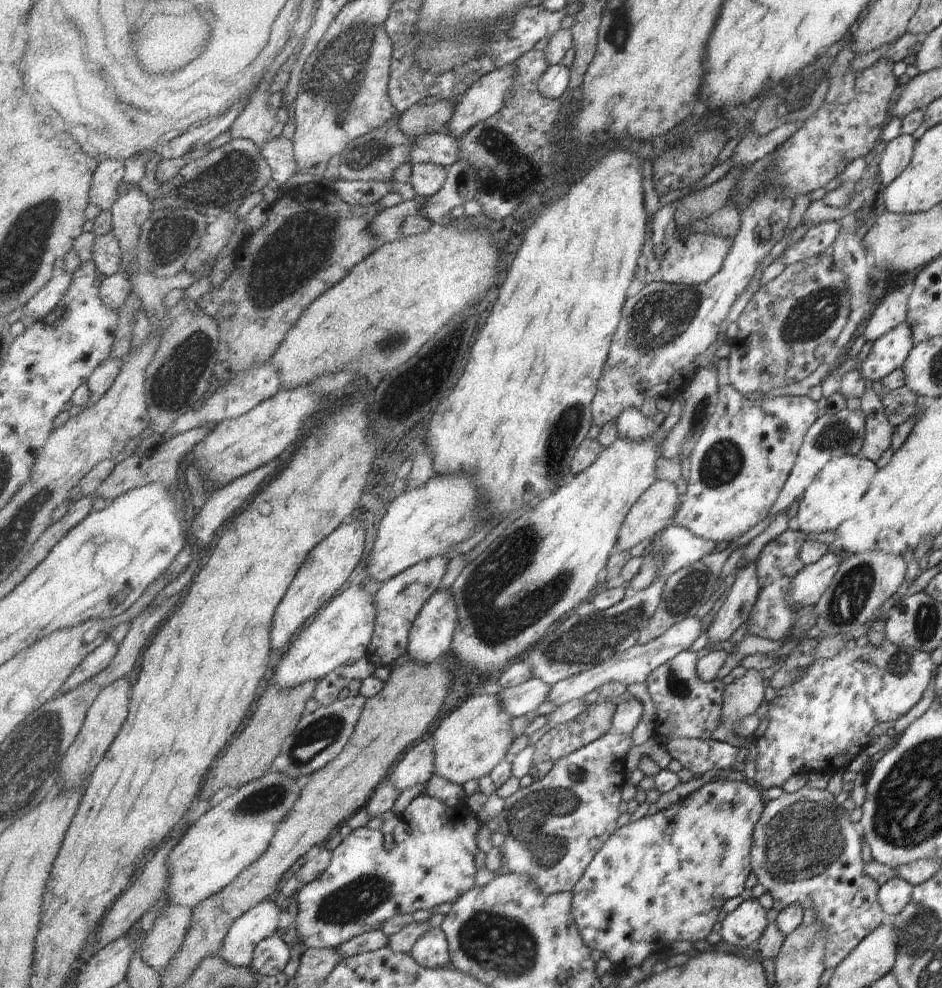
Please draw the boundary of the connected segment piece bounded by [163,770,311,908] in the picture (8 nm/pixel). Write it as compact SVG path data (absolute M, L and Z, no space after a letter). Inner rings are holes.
M271 770L264 778L243 785L217 806L206 808L170 855L172 876L163 905L195 908L230 886L267 853L279 826L290 816L310 781L311 774L295 779Z

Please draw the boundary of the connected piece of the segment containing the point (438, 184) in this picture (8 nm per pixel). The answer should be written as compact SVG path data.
M414 164L409 184L423 198L435 196L445 186L448 169L436 164Z

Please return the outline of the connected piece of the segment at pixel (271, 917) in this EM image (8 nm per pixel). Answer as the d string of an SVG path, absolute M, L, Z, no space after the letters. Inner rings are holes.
M272 898L249 910L234 923L217 956L239 969L253 967L256 947L279 931L284 907L274 904Z

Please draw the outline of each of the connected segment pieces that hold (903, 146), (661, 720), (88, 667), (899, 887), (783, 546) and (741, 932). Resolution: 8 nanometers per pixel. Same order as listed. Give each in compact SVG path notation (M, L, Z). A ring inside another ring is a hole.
M899 134L886 143L885 148L873 166L873 171L878 171L881 184L889 185L911 161L915 140L910 135Z
M690 649L681 652L670 662L657 668L646 681L657 715L656 725L652 730L651 737L662 746L667 747L667 744L673 737L710 739L710 735L718 728L715 726L715 722L719 720L719 714L722 714L721 696L723 696L725 687L719 680L713 684L713 681L704 682L697 677L697 674L695 674L695 654L696 652Z
M113 638L108 639L75 670L74 674L71 674L70 680L62 690L62 694L78 688L81 684L106 670L115 659L119 650L120 645Z
M897 876L878 886L877 903L887 919L895 917L909 902L912 887Z
M786 529L781 532L779 536L773 538L769 543L765 544L763 550L761 550L759 557L756 562L756 574L757 583L759 586L757 601L753 604L751 613L749 614L749 619L744 624L747 628L745 633L753 634L761 638L767 638L772 641L777 641L783 639L789 634L792 624L795 619L795 611L793 611L787 604L785 600L786 591L790 584L791 578L796 576L796 573L804 566L798 558L798 551L801 544L804 542L803 534L799 531L791 531Z
M750 897L741 902L733 912L721 917L717 932L724 943L755 948L767 924L766 911L757 899Z

